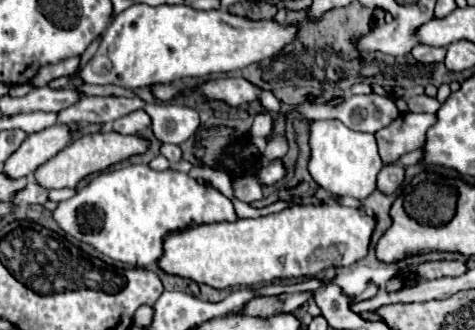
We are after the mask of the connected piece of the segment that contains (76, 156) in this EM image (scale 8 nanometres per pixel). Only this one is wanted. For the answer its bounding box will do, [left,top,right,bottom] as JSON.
[34,133,148,189]

